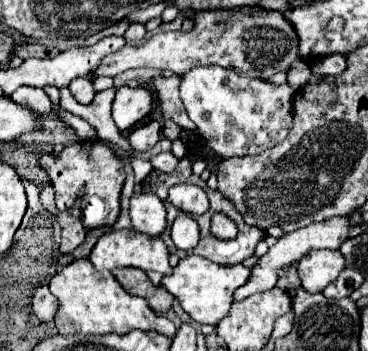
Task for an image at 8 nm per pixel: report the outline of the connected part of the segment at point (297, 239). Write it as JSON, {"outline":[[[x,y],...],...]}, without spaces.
{"outline":[[[331,217],[327,221],[319,221],[315,225],[307,225],[303,229],[297,229],[293,233],[287,233],[283,235],[259,261],[257,265],[251,269],[251,277],[247,281],[247,285],[241,285],[237,291],[235,291],[235,301],[241,301],[241,299],[247,299],[251,297],[253,293],[261,293],[261,291],[269,291],[277,285],[277,279],[279,279],[279,271],[283,267],[289,267],[291,263],[297,263],[301,261],[301,257],[307,253],[307,251],[313,251],[313,249],[339,249],[343,245],[343,241],[349,239],[349,231],[351,231],[351,219],[349,217]]]}

